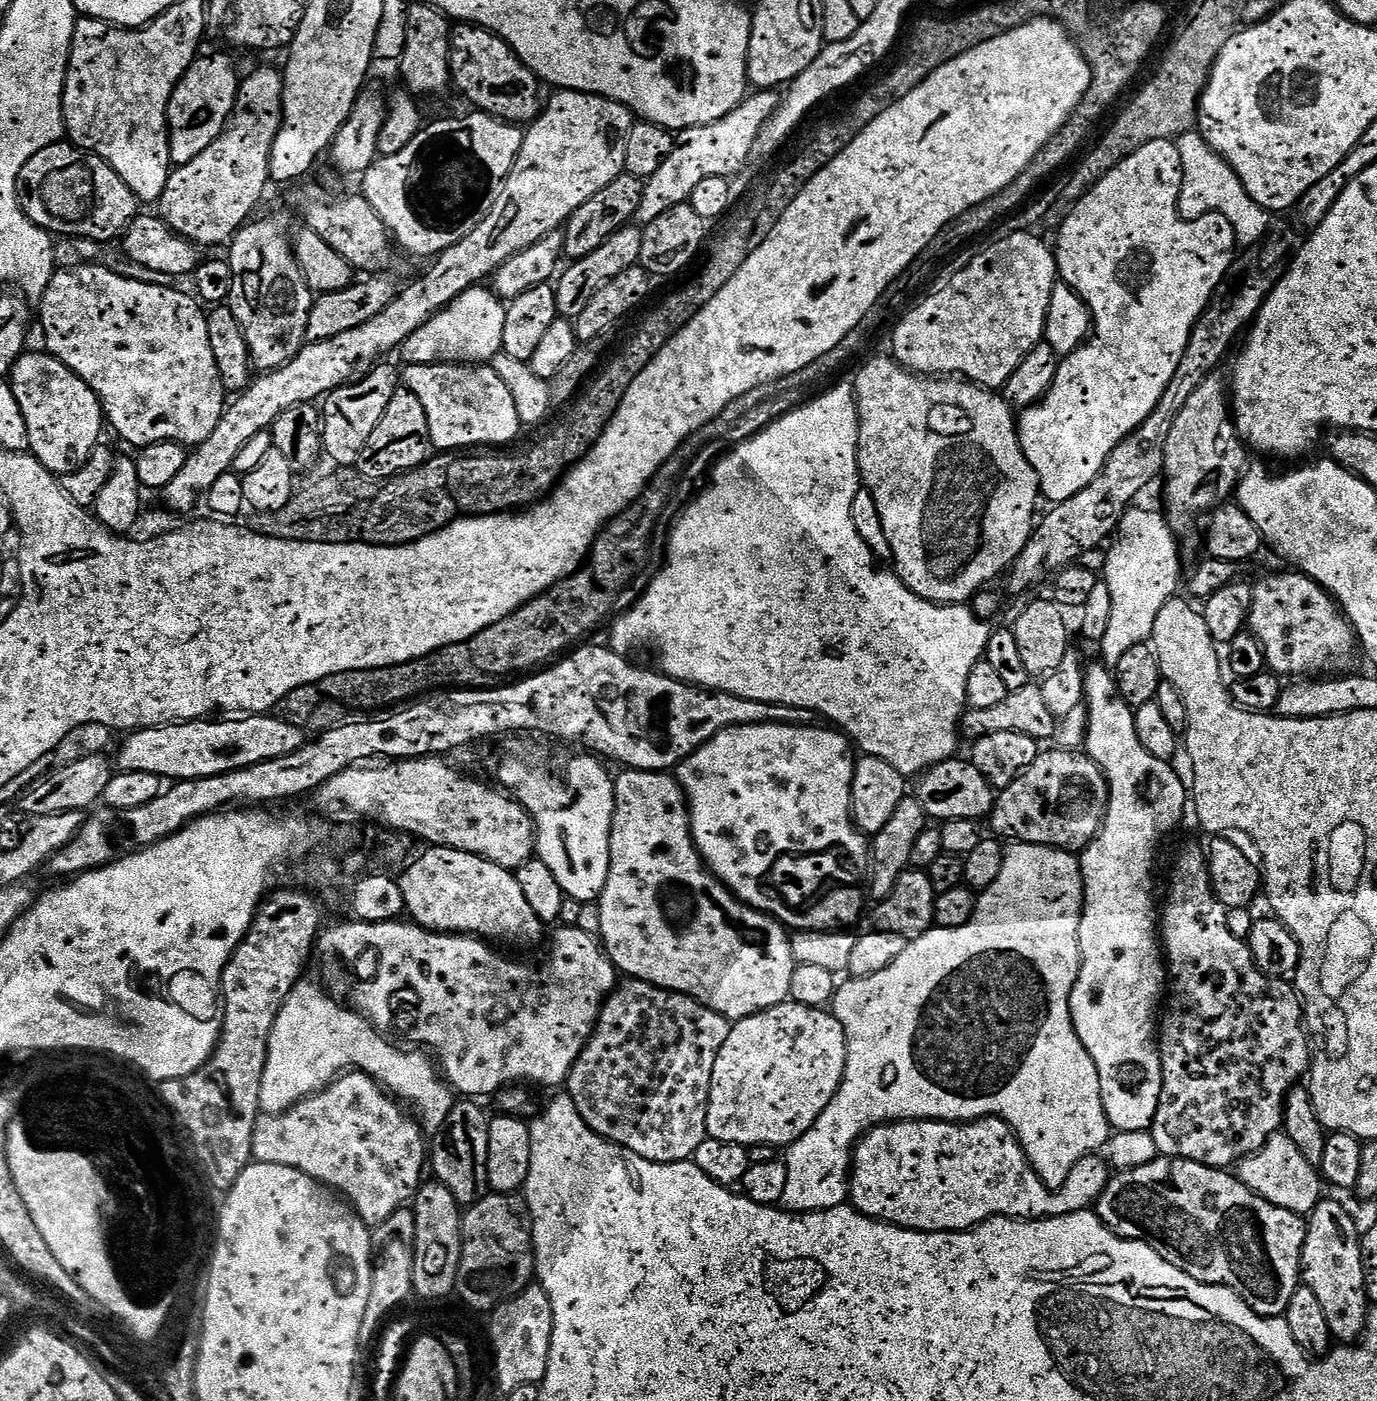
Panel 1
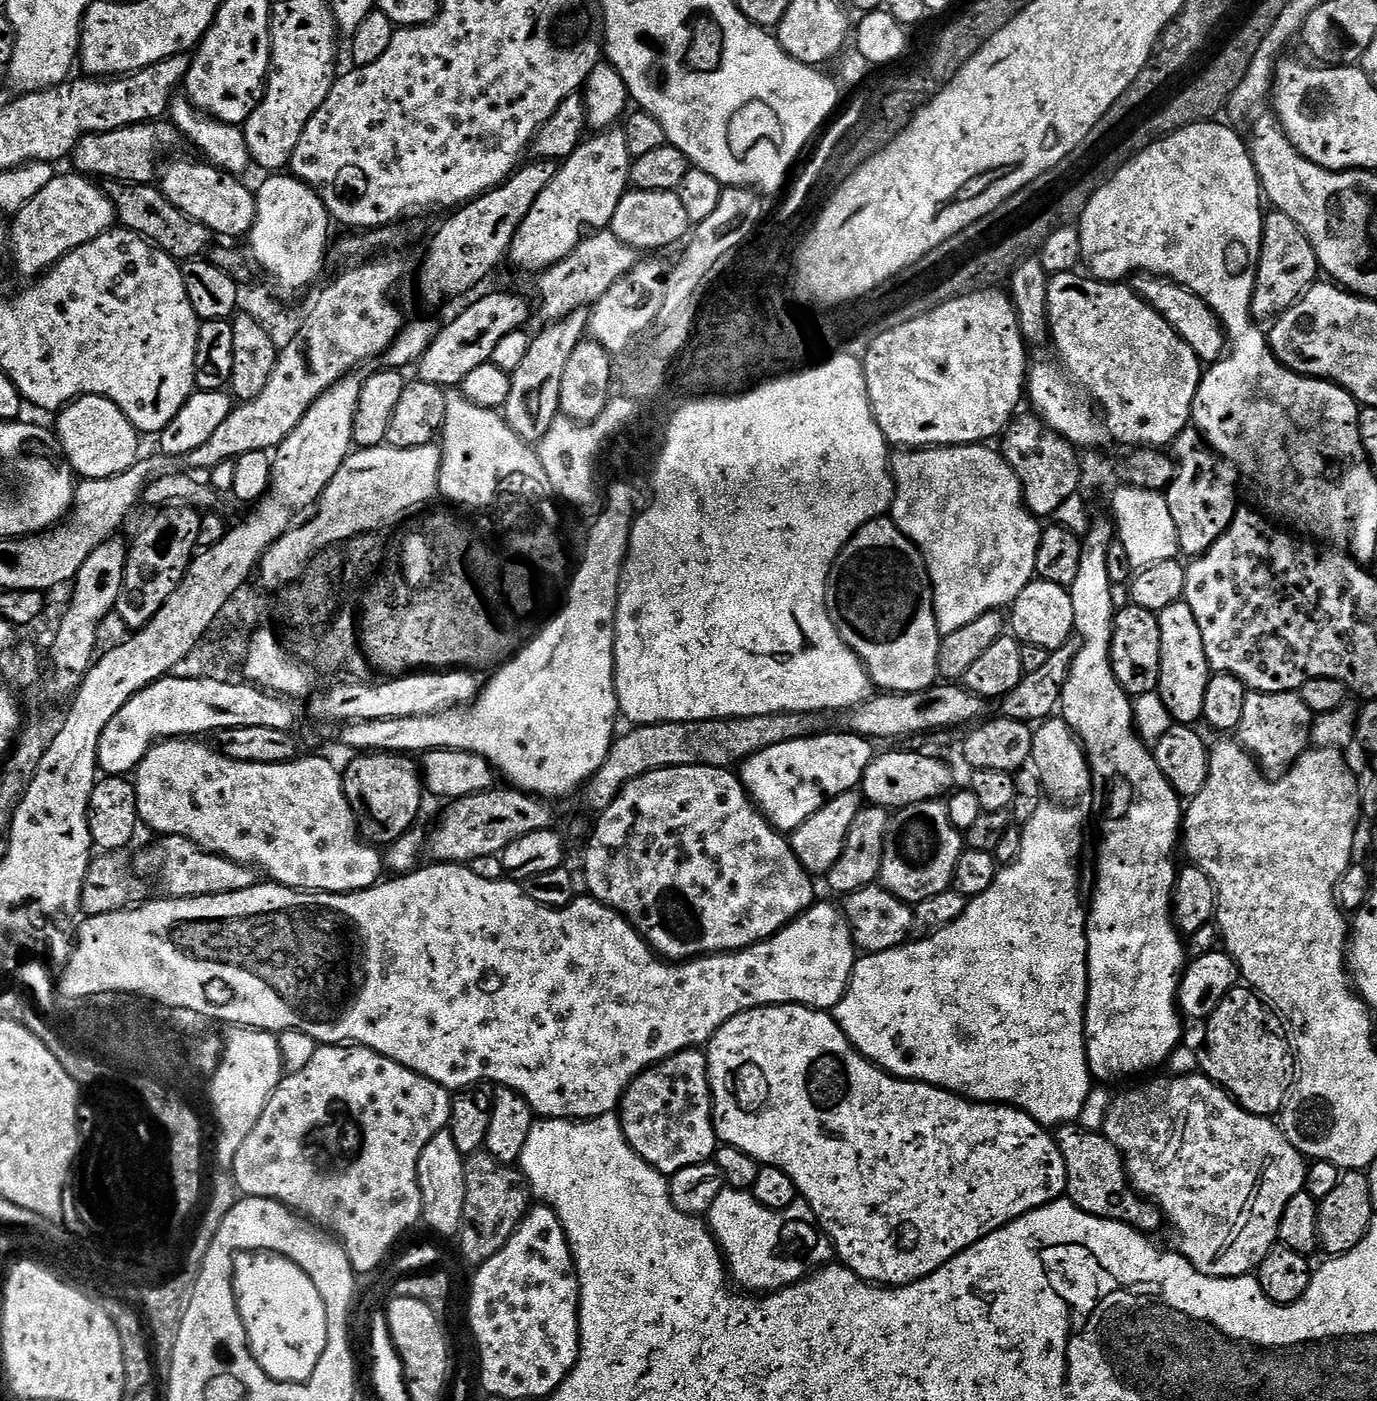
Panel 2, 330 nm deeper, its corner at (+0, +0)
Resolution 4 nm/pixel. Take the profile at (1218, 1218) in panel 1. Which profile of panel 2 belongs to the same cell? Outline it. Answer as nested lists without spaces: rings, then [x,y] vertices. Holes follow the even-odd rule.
[[[1072,1126],[1059,1129],[1060,1153],[1066,1162],[1068,1179],[1067,1199],[1086,1214],[1101,1216],[1104,1220],[1120,1220],[1137,1232],[1153,1234],[1165,1223],[1164,1214],[1150,1200],[1140,1196],[1128,1183],[1124,1160],[1120,1151],[1100,1132],[1085,1132]]]

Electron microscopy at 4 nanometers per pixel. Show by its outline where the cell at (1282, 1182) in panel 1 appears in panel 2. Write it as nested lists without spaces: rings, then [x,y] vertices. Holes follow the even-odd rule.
[[[1203,1074],[1196,1076],[1172,1076],[1167,1080],[1160,1076],[1157,1080],[1148,1080],[1137,1088],[1128,1088],[1119,1097],[1113,1099],[1108,1107],[1106,1122],[1102,1135],[1111,1142],[1119,1151],[1124,1160],[1124,1171],[1128,1174],[1128,1183],[1144,1199],[1152,1201],[1164,1214],[1164,1219],[1176,1231],[1175,1251],[1186,1257],[1198,1270],[1207,1276],[1218,1278],[1234,1278],[1255,1273],[1266,1258],[1266,1254],[1277,1247],[1282,1222],[1282,1210],[1286,1210],[1286,1202],[1294,1198],[1294,1194],[1304,1191],[1304,1179],[1308,1173],[1306,1157],[1284,1137],[1284,1129],[1279,1123],[1273,1122],[1267,1116],[1255,1116],[1240,1107],[1215,1080],[1209,1080]]]

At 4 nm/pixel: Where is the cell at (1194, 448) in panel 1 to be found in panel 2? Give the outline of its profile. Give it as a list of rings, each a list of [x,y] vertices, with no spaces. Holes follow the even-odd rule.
[[[1269,211],[1264,218],[1264,229],[1262,230],[1262,250],[1260,251],[1260,261],[1256,264],[1256,285],[1252,291],[1252,315],[1257,321],[1268,322],[1284,312],[1285,309],[1292,305],[1297,297],[1309,287],[1317,283],[1322,269],[1318,258],[1314,254],[1314,246],[1302,234],[1298,222],[1290,218],[1290,214],[1285,212]]]

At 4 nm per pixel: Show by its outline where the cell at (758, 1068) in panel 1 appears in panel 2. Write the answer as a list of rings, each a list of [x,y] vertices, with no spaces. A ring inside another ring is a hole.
[[[774,1004],[770,1008],[751,1008],[730,1018],[730,1022],[723,1024],[713,1034],[706,1045],[706,1055],[708,1081],[712,1087],[712,1125],[717,1141],[721,1145],[750,1154],[750,1158],[754,1158],[761,1166],[777,1168],[786,1173],[794,1182],[803,1203],[808,1204],[816,1215],[820,1231],[831,1240],[839,1263],[870,1284],[901,1288],[918,1282],[934,1274],[934,1270],[950,1262],[950,1258],[954,1258],[962,1250],[974,1246],[974,1242],[986,1238],[994,1230],[1006,1226],[1011,1220],[1017,1220],[1019,1216],[1025,1216],[1035,1208],[1061,1199],[1068,1191],[1066,1162],[1060,1153],[1059,1143],[1044,1133],[1047,1132],[1045,1125],[1030,1118],[1019,1108],[973,1102],[932,1084],[892,1076],[861,1056],[827,1011],[806,1008],[802,1004]]]

